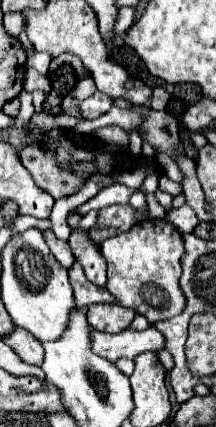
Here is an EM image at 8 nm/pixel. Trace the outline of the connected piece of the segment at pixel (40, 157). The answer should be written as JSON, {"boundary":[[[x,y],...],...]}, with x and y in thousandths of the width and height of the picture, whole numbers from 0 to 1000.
{"boundary":[[[134,337],[97,351],[88,361],[106,389],[144,403],[162,431],[227,450],[245,464],[273,459],[319,459],[338,450],[366,445],[366,436],[394,426],[394,417],[375,412],[338,412],[319,403],[301,403],[292,393],[273,393],[245,375],[236,356],[199,356],[181,337]]]}

